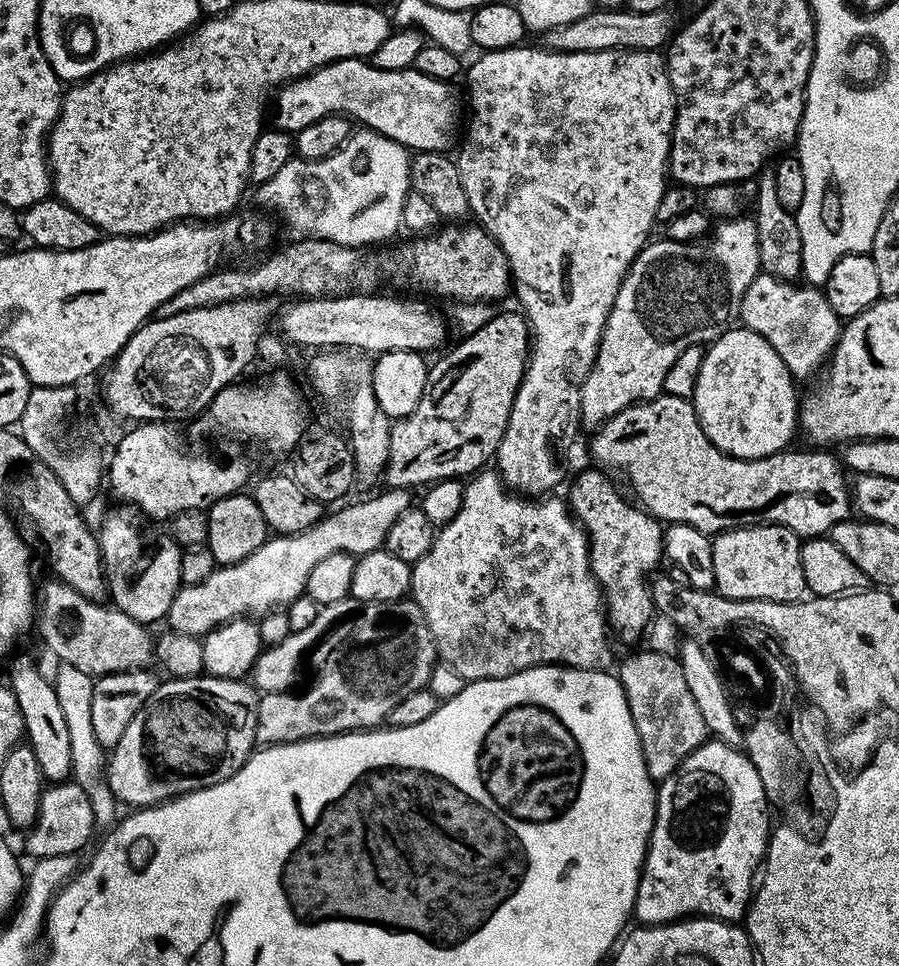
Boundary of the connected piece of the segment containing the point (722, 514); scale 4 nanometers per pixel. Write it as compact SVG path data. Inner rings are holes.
M661 394L652 400L641 400L604 421L591 436L592 456L597 460L593 461L601 469L621 472L632 487L635 503L668 524L694 526L694 530L709 534L753 524L781 524L801 538L820 538L831 533L838 522L849 519L854 508L850 480L844 477L846 469L839 455L831 456L828 450L785 450L757 460L728 456L710 442L700 425L696 405L689 398Z

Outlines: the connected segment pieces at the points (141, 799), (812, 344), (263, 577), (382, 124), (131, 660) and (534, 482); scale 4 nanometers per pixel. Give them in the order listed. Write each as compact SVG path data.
M199 674L160 682L134 714L121 741L107 757L107 781L117 801L124 806L129 804L127 807L132 810L154 808L187 792L197 792L230 778L257 747L259 701L257 689L244 680L223 680L217 676Z
M761 271L754 282L746 286L738 320L743 327L766 338L766 342L774 346L774 354L782 358L788 373L797 381L804 380L807 376L815 377L825 367L842 327L841 317L830 310L830 302L819 287L779 280L766 271Z
M385 487L383 491L372 494L377 496L369 500L360 500L357 504L345 503L340 506L345 508L332 510L337 512L329 511L314 526L298 534L273 535L258 550L254 550L254 554L242 558L242 562L218 566L210 578L199 580L196 584L185 583L174 602L170 602L167 627L173 632L203 638L220 624L229 624L241 618L261 618L270 612L287 609L289 604L307 593L310 572L318 566L318 562L330 558L330 554L345 552L359 558L384 546L390 526L394 526L394 522L398 522L398 518L413 507L414 500L413 493L406 488Z
M357 58L354 60L335 60L333 64L326 65L325 68L319 68L317 72L310 73L309 76L300 76L296 80L292 80L289 84L283 85L275 93L274 104L276 100L276 120L274 120L275 127L279 128L281 132L291 132L293 134L306 130L306 126L310 126L310 122L318 122L327 116L335 116L341 114L351 118L353 121L359 122L361 120L365 129L373 132L380 132L386 138L390 138L394 142L398 142L404 148L415 150L416 152L443 152L451 149L452 139L453 144L458 136L458 128L456 132L456 96L451 92L449 85L442 80L435 80L434 78L426 78L426 74L418 74L415 70L405 70L402 72L395 72L394 70L382 70L375 68L367 59Z
M52 578L38 592L38 628L44 644L60 664L70 664L95 677L145 669L154 658L149 629L120 609L82 598L78 590Z
M517 46L515 48L503 48L502 50L494 50L493 52L484 52L480 57L473 62L472 65L467 65L466 80L468 76L468 108L472 111L472 117L468 120L468 129L463 129L462 139L460 144L460 156L455 157L456 165L458 166L458 174L462 174L462 186L466 190L466 198L468 199L469 213L474 217L475 223L479 224L489 232L492 237L498 242L498 246L506 254L508 259L508 269L512 271L512 284L514 285L514 296L520 299L519 307L522 309L522 315L528 321L530 329L530 351L528 353L528 366L524 370L524 377L518 386L518 394L514 398L514 406L510 410L510 422L506 422L506 434L502 434L502 442L498 446L494 457L495 471L499 472L500 479L503 480L505 488L516 494L523 494L528 498L540 498L551 488L556 488L560 484L560 479L564 476L564 455L572 448L572 443L576 440L576 428L581 427L580 423L580 399L582 398L582 386L586 382L586 378L590 374L590 370L596 361L596 355L600 349L600 339L604 333L604 327L608 321L608 315L612 313L614 306L614 298L620 289L620 283L624 280L624 273L635 260L638 253L642 251L645 244L649 243L650 235L648 231L654 228L656 224L656 211L658 210L658 202L662 202L662 194L666 187L666 177L669 175L668 170L668 155L670 154L670 146L672 145L672 127L676 121L676 96L672 93L670 86L670 78L668 77L668 66L665 57L659 51L643 52L642 50L602 50L601 52L591 52L590 54L566 54L565 52L549 52L543 46L537 48L524 48L525 46Z

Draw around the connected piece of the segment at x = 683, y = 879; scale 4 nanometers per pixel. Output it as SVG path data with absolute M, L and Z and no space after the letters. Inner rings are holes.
M709 739L702 746L698 746L680 763L674 774L659 781L656 788L656 817L652 833L648 839L648 852L644 855L644 869L640 871L638 882L638 894L636 895L636 907L634 916L641 925L655 926L658 924L670 924L676 920L688 917L711 918L713 920L726 920L740 922L745 919L748 905L754 891L754 881L758 876L758 865L763 861L764 853L768 850L768 837L770 835L770 823L768 824L768 808L770 801L766 790L762 790L762 778L758 778L758 770L745 756L739 747L724 744L718 739Z

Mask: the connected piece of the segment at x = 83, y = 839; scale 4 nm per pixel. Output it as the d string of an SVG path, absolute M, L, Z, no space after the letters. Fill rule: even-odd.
M52 782L49 783L47 787L43 789L43 792L41 794L40 805L38 806L38 810L37 810L36 820L32 824L31 828L27 829L26 832L26 836L28 836L28 841L25 842L24 848L26 851L29 852L30 855L32 855L32 858L35 858L36 860L40 860L44 858L53 858L53 857L57 857L58 855L76 856L77 854L80 854L80 851L82 851L84 847L87 846L88 839L90 838L93 839L94 830L95 830L94 812L91 809L90 798L86 796L85 790L82 790L81 786L78 786L73 782Z

